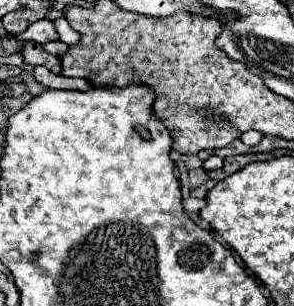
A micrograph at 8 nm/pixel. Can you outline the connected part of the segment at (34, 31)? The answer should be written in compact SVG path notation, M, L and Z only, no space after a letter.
M40 19L36 23L32 23L24 33L18 33L18 39L20 41L34 41L34 43L48 43L48 41L58 41L58 35L56 35L56 29L52 25L52 21L46 21L46 19Z

